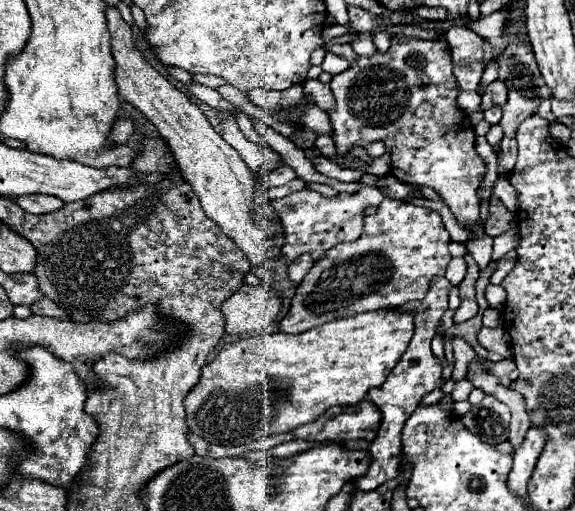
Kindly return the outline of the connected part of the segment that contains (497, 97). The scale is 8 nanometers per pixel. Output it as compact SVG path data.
M496 79L482 93L482 109L490 109L494 105L504 105L506 99L508 99L508 89L506 89L504 81Z

